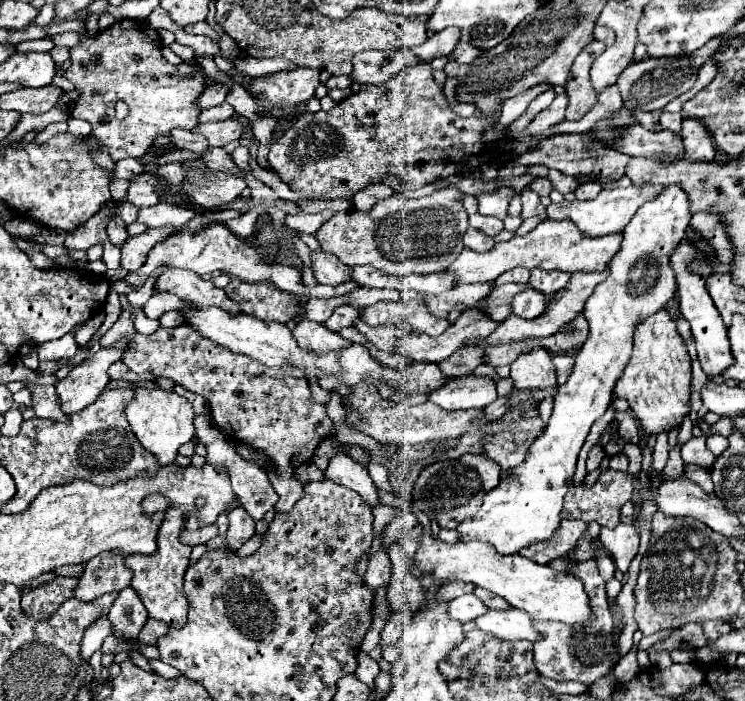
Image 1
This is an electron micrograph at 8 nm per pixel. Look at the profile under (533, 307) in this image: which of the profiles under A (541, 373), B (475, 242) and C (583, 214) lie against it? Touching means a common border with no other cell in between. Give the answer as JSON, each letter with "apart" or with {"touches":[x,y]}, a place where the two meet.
{"A":"apart","B":"apart","C":"apart"}

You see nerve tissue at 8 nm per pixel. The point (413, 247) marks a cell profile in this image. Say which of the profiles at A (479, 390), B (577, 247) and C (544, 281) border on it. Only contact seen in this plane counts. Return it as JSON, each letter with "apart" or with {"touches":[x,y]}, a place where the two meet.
{"A":"apart","B":{"touches":[454,260]},"C":"apart"}

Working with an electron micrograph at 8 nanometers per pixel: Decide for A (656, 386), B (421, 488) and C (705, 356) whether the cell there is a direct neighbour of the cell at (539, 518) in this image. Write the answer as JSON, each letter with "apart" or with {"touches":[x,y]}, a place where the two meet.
{"A":{"touches":[632,345]},"B":{"touches":[481,503]},"C":{"touches":[671,267]}}

